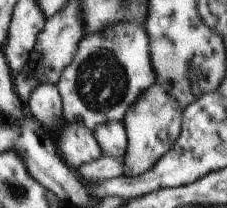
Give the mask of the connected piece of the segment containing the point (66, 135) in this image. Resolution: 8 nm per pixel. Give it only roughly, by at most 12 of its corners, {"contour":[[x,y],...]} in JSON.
{"contour":[[78,122],[58,134],[57,153],[72,170],[101,156]]}

